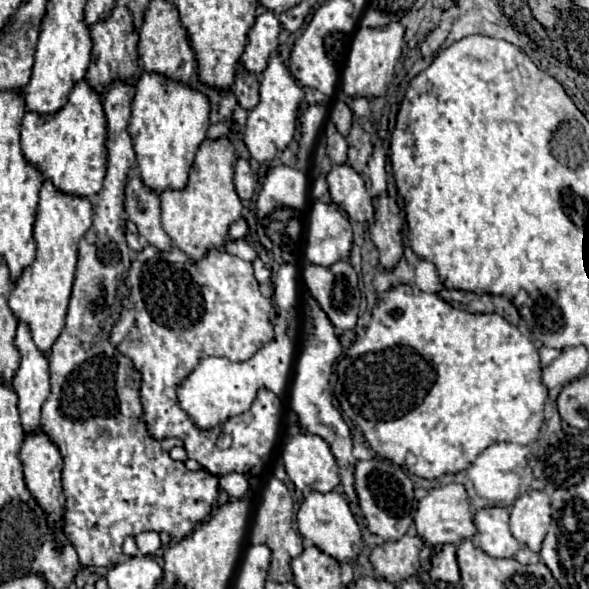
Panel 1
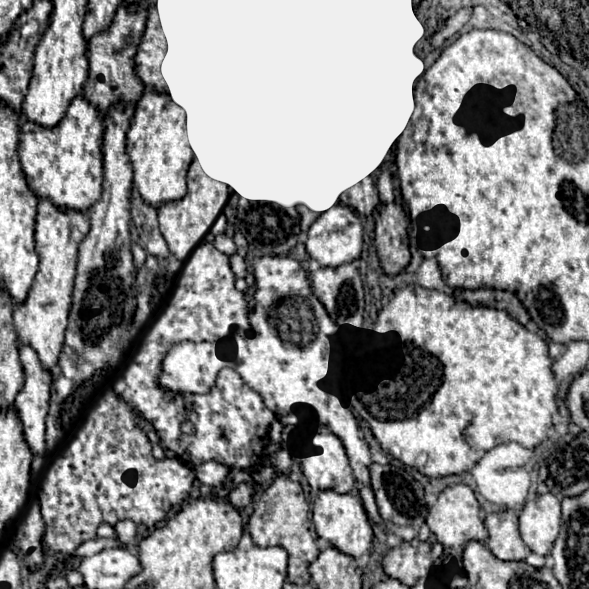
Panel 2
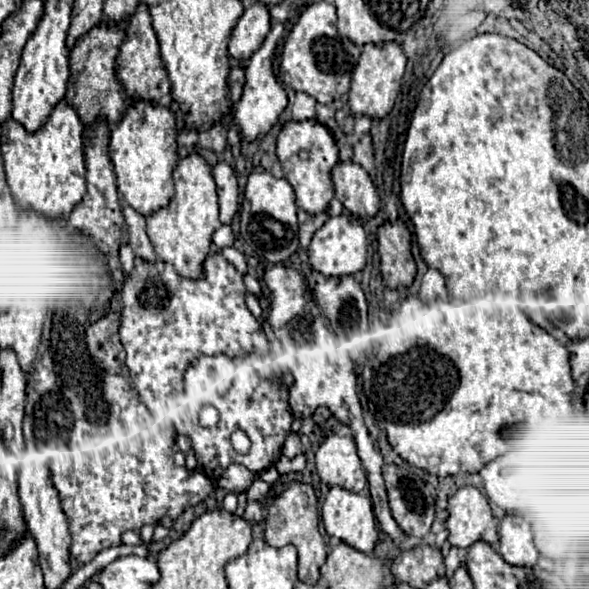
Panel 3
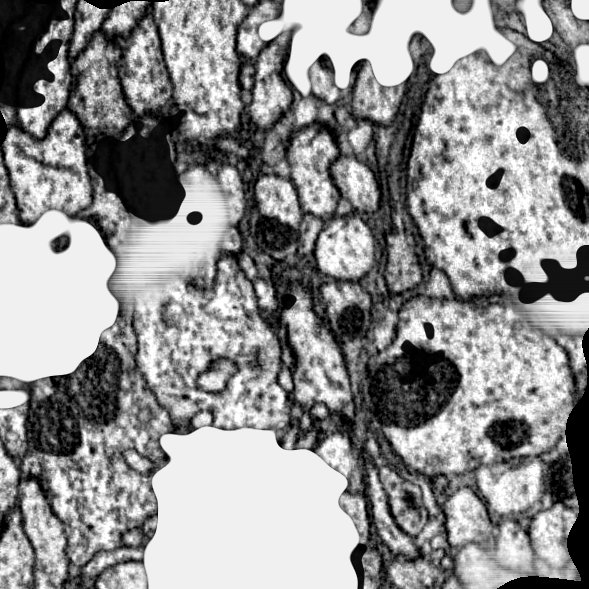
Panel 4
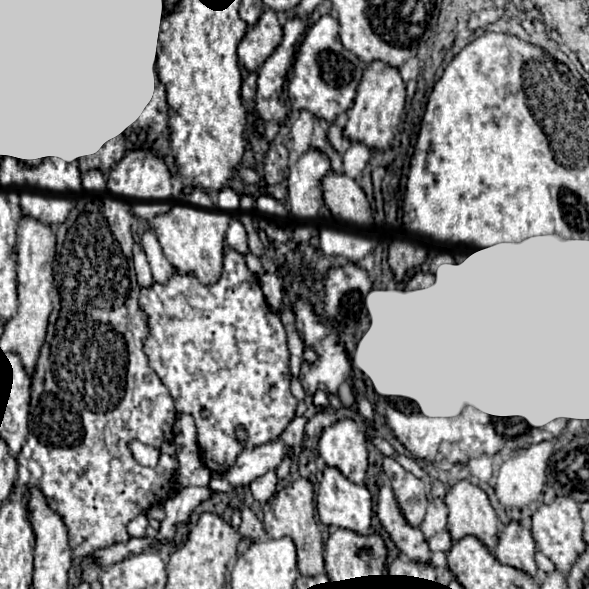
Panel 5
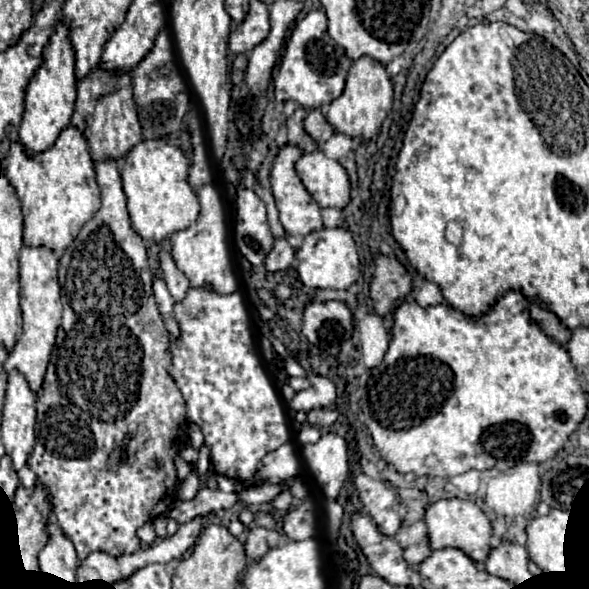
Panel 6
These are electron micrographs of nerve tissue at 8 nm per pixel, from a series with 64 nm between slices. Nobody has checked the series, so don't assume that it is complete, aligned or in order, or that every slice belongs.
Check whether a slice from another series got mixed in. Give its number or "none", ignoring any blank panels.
none

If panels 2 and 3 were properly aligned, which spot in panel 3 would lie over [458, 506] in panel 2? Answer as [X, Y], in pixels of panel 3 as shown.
[467, 508]

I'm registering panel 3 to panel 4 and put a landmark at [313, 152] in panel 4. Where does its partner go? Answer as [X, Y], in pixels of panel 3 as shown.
[308, 153]

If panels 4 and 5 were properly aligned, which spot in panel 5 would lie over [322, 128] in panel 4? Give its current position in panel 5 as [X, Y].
[319, 147]

